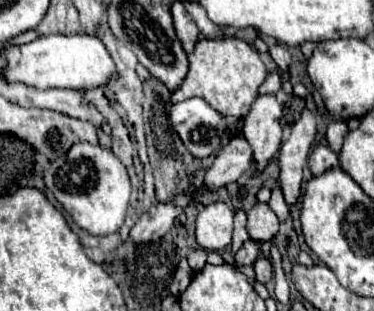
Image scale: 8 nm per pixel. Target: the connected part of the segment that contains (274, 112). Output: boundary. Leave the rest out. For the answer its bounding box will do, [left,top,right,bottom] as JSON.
[244,96,282,178]

